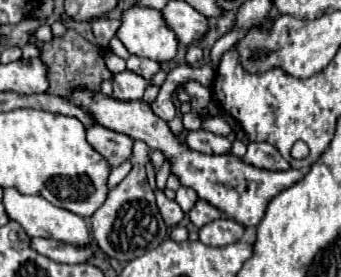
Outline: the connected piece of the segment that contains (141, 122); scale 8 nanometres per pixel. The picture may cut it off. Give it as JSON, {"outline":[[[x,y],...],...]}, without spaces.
{"outline":[[[73,89],[67,97],[71,103],[83,107],[85,111],[91,113],[91,117],[117,133],[125,133],[131,139],[141,139],[145,141],[151,149],[161,149],[165,157],[173,163],[173,173],[181,179],[181,185],[191,187],[197,191],[199,199],[209,201],[217,209],[221,209],[227,217],[235,219],[243,227],[257,227],[259,221],[265,215],[265,209],[269,201],[303,179],[303,171],[299,169],[287,169],[287,171],[267,171],[267,169],[257,169],[253,165],[243,163],[235,155],[201,155],[193,149],[189,149],[185,143],[181,143],[167,127],[163,119],[159,119],[151,105],[145,101],[119,101],[115,97],[107,97],[103,93],[95,93],[89,89]]]}

